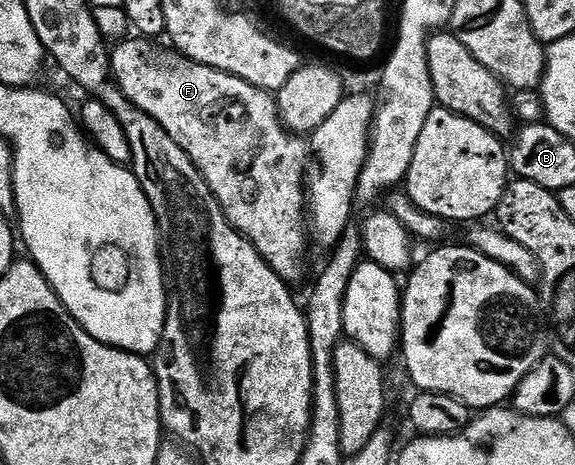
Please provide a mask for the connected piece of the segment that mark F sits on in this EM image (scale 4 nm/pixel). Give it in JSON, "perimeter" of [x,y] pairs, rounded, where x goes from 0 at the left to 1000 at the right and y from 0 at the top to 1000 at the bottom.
{"perimeter":[[[231,86],[238,88],[217,88],[205,105],[195,108],[190,127],[195,172],[203,176],[203,185],[214,196],[214,204],[221,204],[221,213],[230,226],[242,230],[256,247],[263,247],[263,256],[270,256],[277,265],[277,273],[283,273],[283,282],[290,282],[290,290],[297,290],[297,299],[304,299],[304,308],[311,308],[311,316],[318,316],[318,325],[329,331],[339,359],[353,376],[360,402],[367,402],[374,428],[384,439],[384,452],[391,456],[395,473],[438,523],[443,540],[450,540],[450,548],[475,576],[478,591],[485,591],[499,609],[520,602],[530,587],[530,542],[536,540],[537,527],[541,529],[539,512],[534,508],[534,357],[541,320],[532,297],[497,277],[496,267],[489,260],[489,237],[482,232],[482,211],[470,194],[443,187],[400,157],[390,157],[358,140],[343,140],[313,118],[303,120],[304,127],[299,131],[294,123],[259,114],[261,90],[257,86]]]}

